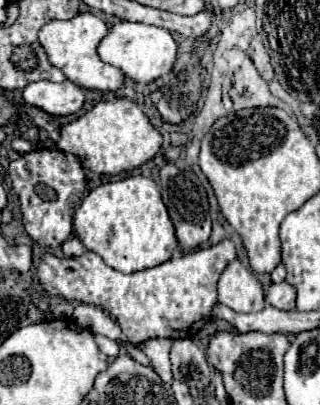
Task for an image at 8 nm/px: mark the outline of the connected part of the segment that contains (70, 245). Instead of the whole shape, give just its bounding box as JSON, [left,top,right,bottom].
[61,236,85,256]

